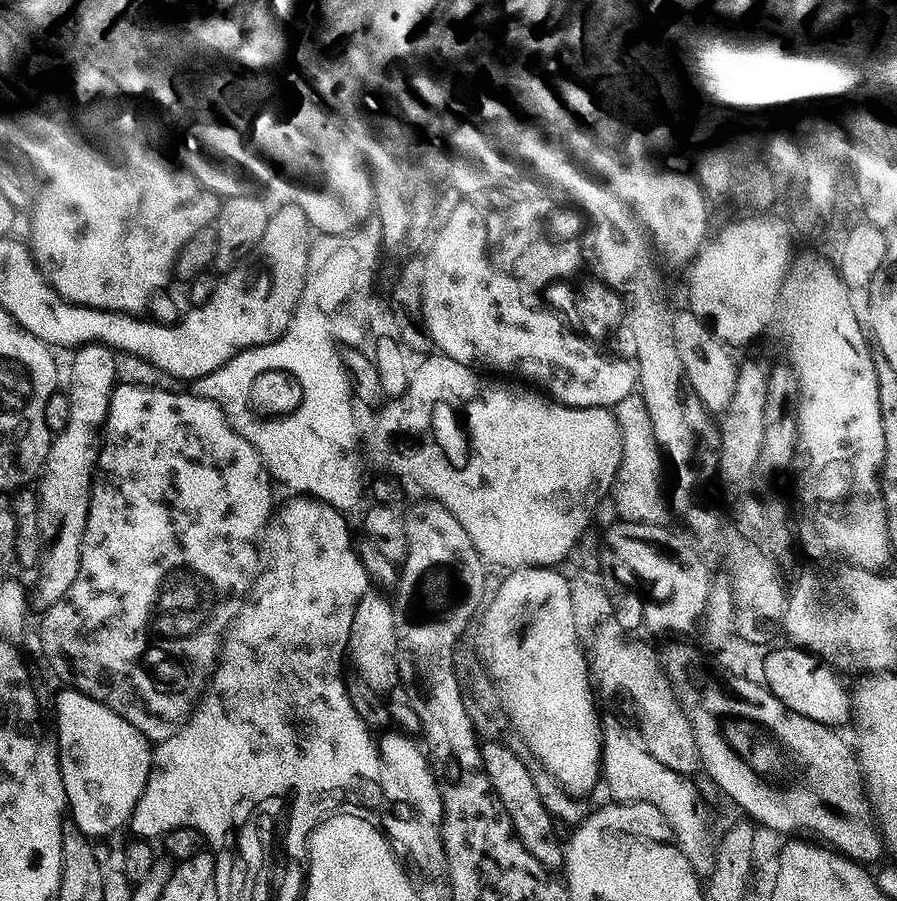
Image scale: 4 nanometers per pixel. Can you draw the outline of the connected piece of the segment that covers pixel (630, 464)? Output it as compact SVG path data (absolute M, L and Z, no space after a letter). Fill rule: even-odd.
M638 394L622 398L614 409L618 430L622 434L622 458L616 472L614 497L616 496L617 517L624 521L627 516L657 516L663 521L664 480L660 477L662 453L654 438L654 428L650 426L650 414L646 414L646 402Z

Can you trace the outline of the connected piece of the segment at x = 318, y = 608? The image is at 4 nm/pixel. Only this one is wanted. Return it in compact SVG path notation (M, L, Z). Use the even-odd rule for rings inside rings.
M296 494L291 498L293 500L288 500L281 508L279 505L275 509L266 529L267 560L252 585L250 599L238 617L234 628L236 640L229 641L226 653L219 661L204 695L192 709L191 716L172 731L170 738L155 745L148 781L132 811L130 829L132 828L133 837L153 838L152 836L160 836L163 832L172 832L175 828L193 828L196 834L203 837L211 828L211 815L216 812L216 808L220 808L220 812L224 812L224 808L232 812L232 804L240 804L240 800L244 800L244 804L248 804L248 800L272 800L272 804L280 804L280 800L284 800L284 804L288 804L288 800L296 800L296 804L316 804L316 812L324 816L324 808L328 808L328 804L324 804L324 800L328 800L328 792L332 792L332 788L340 784L340 776L344 776L346 782L351 782L352 764L381 764L377 741L374 736L372 740L373 733L358 716L358 711L354 710L348 693L349 681L344 680L344 651L348 646L350 648L350 641L353 639L356 607L370 588L368 574L359 560L359 554L354 547L354 537L352 538L352 532L348 529L349 517L334 506L312 496ZM264 792L280 792L280 796L264 796Z

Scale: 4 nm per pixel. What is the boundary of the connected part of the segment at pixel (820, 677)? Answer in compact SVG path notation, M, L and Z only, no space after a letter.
M795 646L777 647L764 660L763 683L784 703L791 712L802 714L814 722L822 722L829 726L841 726L849 723L854 712L854 696L844 685L845 677L819 656Z

